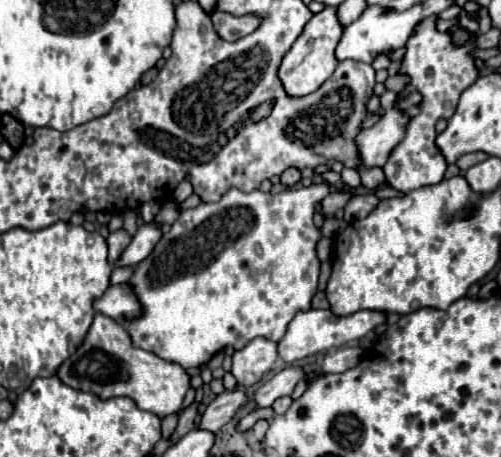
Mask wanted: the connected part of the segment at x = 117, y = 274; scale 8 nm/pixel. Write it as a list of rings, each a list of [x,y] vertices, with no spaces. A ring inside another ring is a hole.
[[[116,267],[112,271],[110,285],[125,283],[132,276],[132,274],[133,269],[131,267]]]

